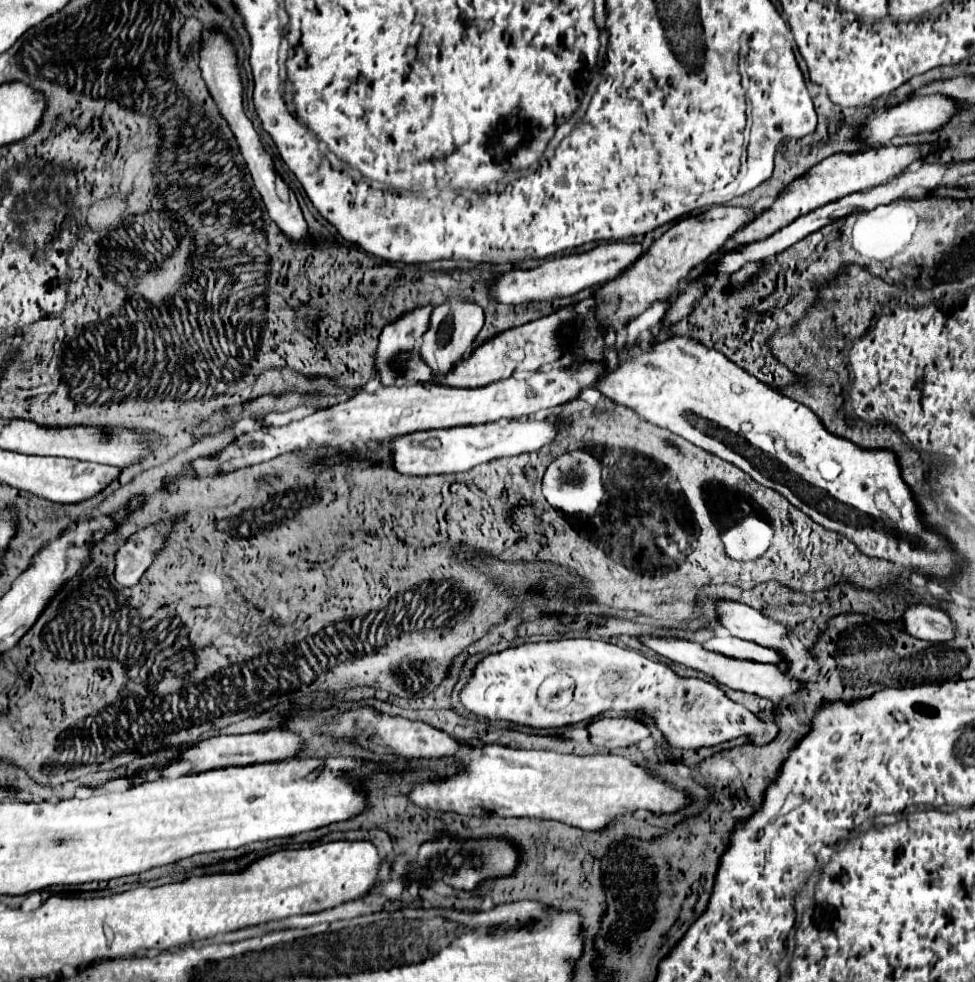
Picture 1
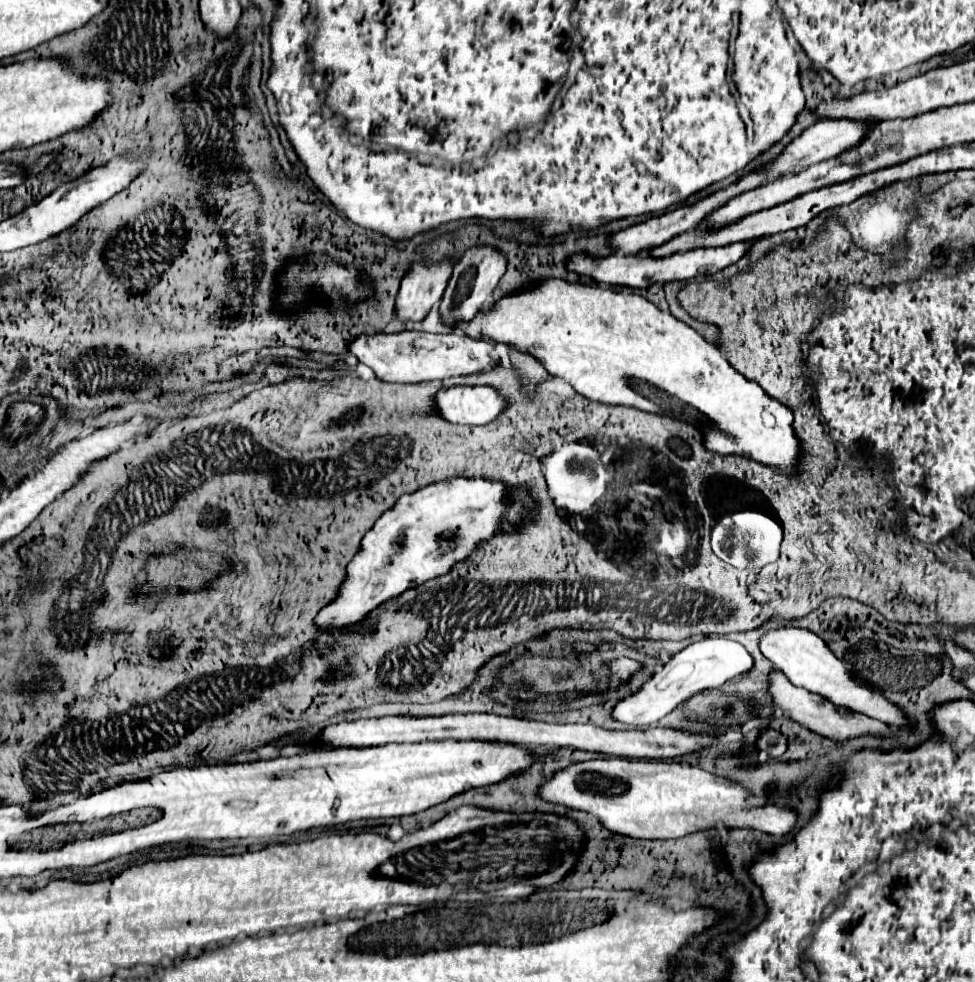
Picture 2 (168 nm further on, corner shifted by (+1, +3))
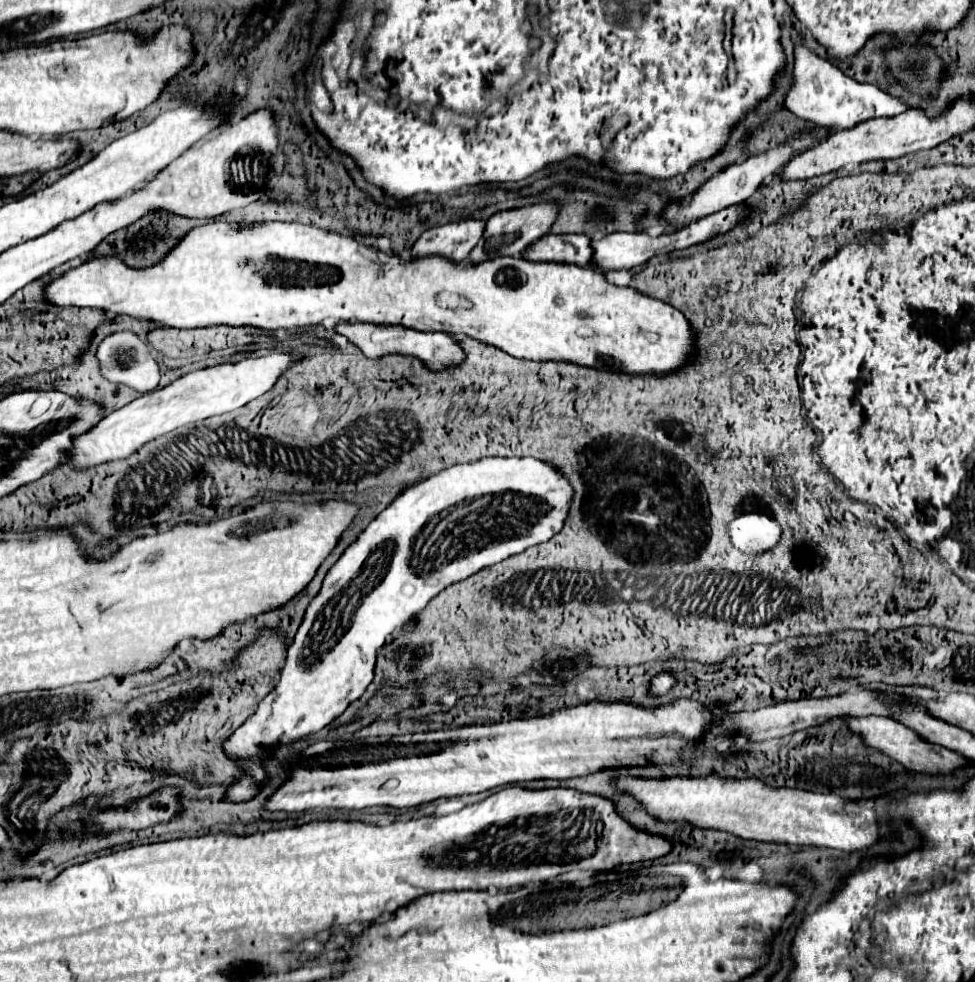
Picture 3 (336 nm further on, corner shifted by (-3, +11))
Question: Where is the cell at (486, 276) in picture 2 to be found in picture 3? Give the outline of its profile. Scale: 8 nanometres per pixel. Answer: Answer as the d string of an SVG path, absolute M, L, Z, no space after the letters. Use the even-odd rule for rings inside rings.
M542 202L542 204L528 206L528 208L494 214L492 218L486 220L484 234L482 234L480 242L476 244L476 248L470 252L468 262L478 264L478 262L486 262L486 260L494 260L498 256L518 256L524 248L528 248L532 242L536 242L550 230L550 226L556 218L556 212L558 212L558 206Z

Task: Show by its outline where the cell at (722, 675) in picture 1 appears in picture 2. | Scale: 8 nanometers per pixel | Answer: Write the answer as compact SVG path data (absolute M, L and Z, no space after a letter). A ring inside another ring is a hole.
M780 670L774 672L772 686L770 686L770 694L772 694L774 706L776 706L778 710L788 712L792 720L796 720L798 724L802 724L802 726L806 726L808 730L818 732L818 734L822 734L822 736L826 736L826 738L832 738L832 740L842 742L842 740L848 740L848 738L874 736L874 734L880 734L880 736L886 736L886 738L892 736L892 730L890 730L886 724L882 724L882 722L878 722L878 720L872 720L872 718L868 718L868 716L856 714L856 712L852 712L852 710L848 710L848 708L834 706L830 700L826 700L826 698L822 698L822 696L818 696L818 694L812 694L812 692L808 692L808 690L804 690L804 688L792 686Z

